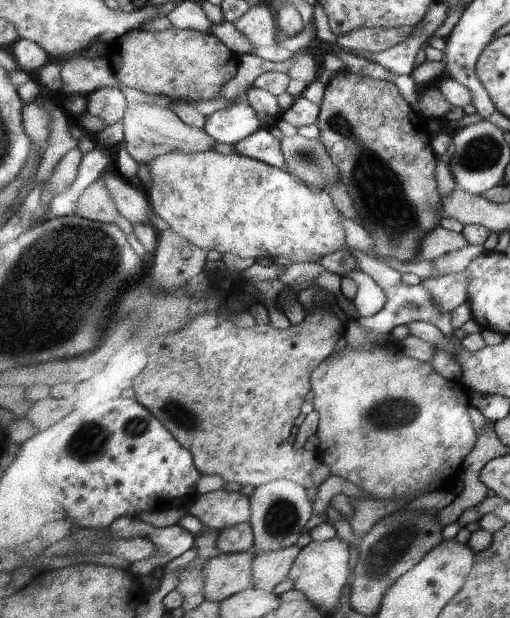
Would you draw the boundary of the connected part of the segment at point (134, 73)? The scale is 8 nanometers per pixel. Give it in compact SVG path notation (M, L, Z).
M178 27L160 32L138 29L127 32L124 38L114 36L108 56L118 80L126 86L148 94L192 100L220 97L222 88L238 74L240 66L240 56L218 36Z

